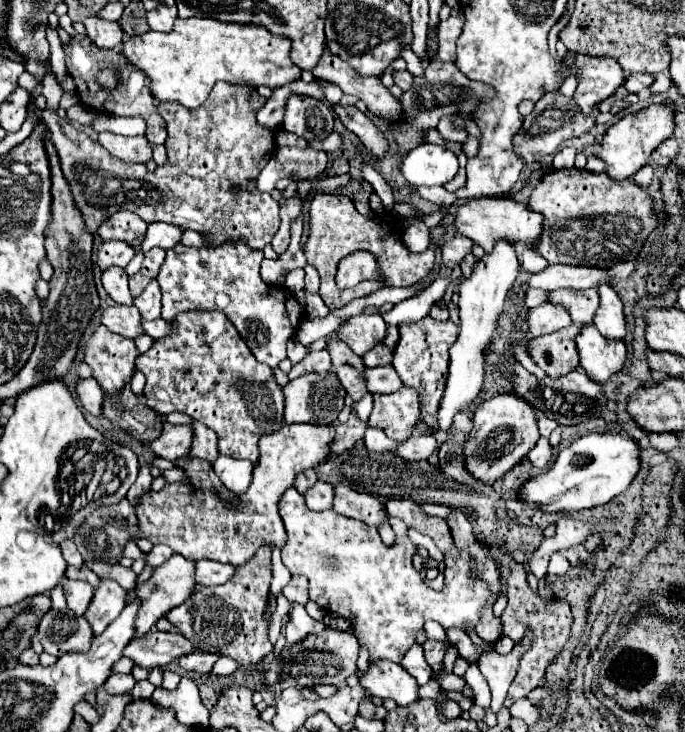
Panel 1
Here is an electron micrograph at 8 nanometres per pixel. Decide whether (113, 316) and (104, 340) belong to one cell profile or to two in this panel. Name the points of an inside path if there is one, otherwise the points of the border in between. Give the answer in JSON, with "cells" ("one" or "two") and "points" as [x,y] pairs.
{"cells":"two","points":[[102,324],[105,325],[110,331],[112,331],[112,333],[117,333],[118,335],[122,335],[122,337],[134,340]]}

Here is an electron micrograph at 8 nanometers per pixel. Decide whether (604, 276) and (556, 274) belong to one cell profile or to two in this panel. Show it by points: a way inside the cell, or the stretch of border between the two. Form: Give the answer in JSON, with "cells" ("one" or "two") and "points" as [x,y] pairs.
{"cells":"one","points":[[579,281]]}

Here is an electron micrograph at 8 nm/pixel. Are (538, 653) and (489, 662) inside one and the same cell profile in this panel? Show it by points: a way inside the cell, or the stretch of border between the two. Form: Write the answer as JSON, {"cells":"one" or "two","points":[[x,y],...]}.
{"cells":"two","points":[[510,687],[512,681],[516,678],[522,655],[530,649],[534,642],[534,632],[528,629],[525,635],[521,636],[518,643],[515,644]]}

